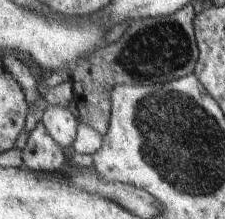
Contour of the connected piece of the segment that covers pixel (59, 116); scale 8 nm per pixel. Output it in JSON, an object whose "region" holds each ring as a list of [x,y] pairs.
{"region":[[[49,105],[41,121],[46,124],[49,132],[62,147],[68,147],[74,143],[76,127],[78,127],[78,113],[75,108]]]}

